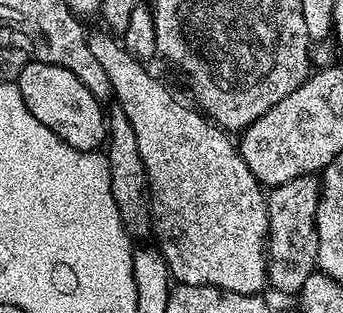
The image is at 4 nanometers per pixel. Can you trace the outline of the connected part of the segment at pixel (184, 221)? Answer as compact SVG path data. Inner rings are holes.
M90 31L88 33L91 54L95 54L95 59L99 61L99 66L103 66L103 70L107 70L107 78L113 87L113 96L115 97L116 105L121 107L123 112L127 114L128 121L131 122L131 128L135 130L135 140L139 142L139 156L143 158L143 166L145 167L147 182L149 183L149 213L153 216L151 232L154 237L157 235L155 244L156 247L161 249L163 258L167 262L170 277L176 283L186 284L187 286L215 286L216 288L222 288L224 292L251 294L252 296L264 293L269 284L267 241L270 239L266 189L255 178L255 174L251 174L247 162L240 154L238 145L234 141L233 144L229 141L232 140L230 133L206 119L196 107L190 106L188 108L183 101L177 100L176 94L159 77L152 76L147 70L149 68L144 63L130 57L129 53L125 51L122 41L112 31L104 31Z

